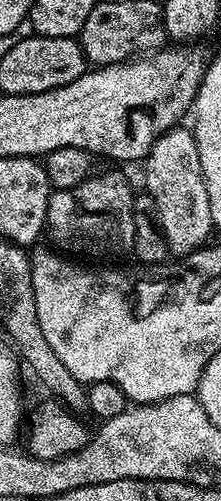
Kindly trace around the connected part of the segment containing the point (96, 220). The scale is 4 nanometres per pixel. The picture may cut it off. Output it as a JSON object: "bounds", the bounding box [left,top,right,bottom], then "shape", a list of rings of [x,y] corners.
{"bounds":[45,172,136,256],"shape":[[[98,172],[91,173],[90,177],[85,178],[79,186],[74,186],[70,190],[54,190],[50,196],[50,203],[48,204],[48,212],[46,213],[46,229],[45,233],[50,234],[50,238],[55,247],[59,251],[69,252],[74,256],[82,256],[78,254],[122,254],[131,249],[134,244],[134,200],[136,194],[135,191],[130,191],[130,186],[126,183],[126,178],[122,174],[98,174]]]}

